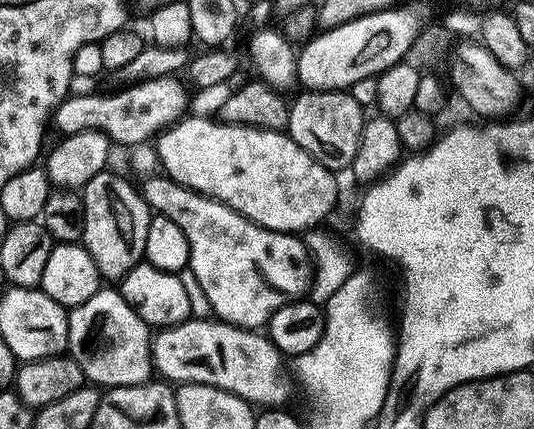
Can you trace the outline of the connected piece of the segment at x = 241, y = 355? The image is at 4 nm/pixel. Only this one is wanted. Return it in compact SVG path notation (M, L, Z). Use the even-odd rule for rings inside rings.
M189 320L179 322L177 326L170 326L159 331L160 334L151 339L152 343L152 365L155 373L161 379L172 384L183 384L186 382L197 382L207 386L217 386L249 404L260 403L263 407L271 407L282 390L284 374L280 371L282 355L271 338L260 332L253 332L243 326L232 326L229 322L219 320Z

